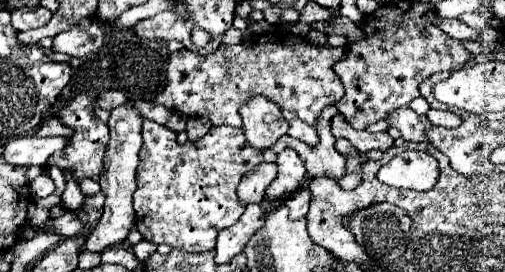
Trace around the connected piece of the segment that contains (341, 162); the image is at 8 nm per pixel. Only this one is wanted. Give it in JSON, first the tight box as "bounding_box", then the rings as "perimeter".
{"bounding_box":[270,105,346,180],"perimeter":[[[331,105],[324,108],[324,112],[320,114],[320,124],[316,124],[316,130],[320,136],[318,146],[306,146],[304,142],[294,138],[280,138],[270,149],[278,154],[286,146],[292,146],[308,164],[308,176],[332,176],[340,180],[346,172],[346,158],[340,152],[336,152],[334,148],[336,138],[330,132],[330,118],[336,112],[338,112],[336,106]]]}

